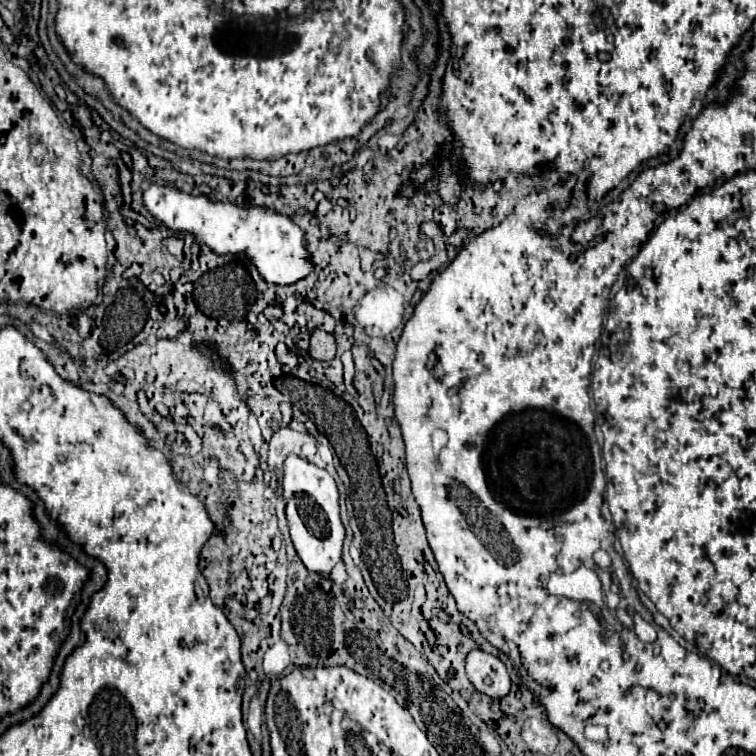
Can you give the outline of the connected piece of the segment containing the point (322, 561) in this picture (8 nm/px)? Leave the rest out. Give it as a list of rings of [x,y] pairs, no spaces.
[[[289,455],[283,461],[283,499],[289,533],[297,555],[309,571],[329,575],[333,565],[341,559],[341,547],[345,539],[345,527],[339,519],[339,493],[335,479],[307,459]]]

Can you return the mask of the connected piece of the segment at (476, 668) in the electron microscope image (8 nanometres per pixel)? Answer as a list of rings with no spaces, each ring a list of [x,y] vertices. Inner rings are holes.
[[[481,649],[467,655],[467,677],[479,693],[489,697],[505,697],[511,689],[507,667],[499,657],[493,657]]]

